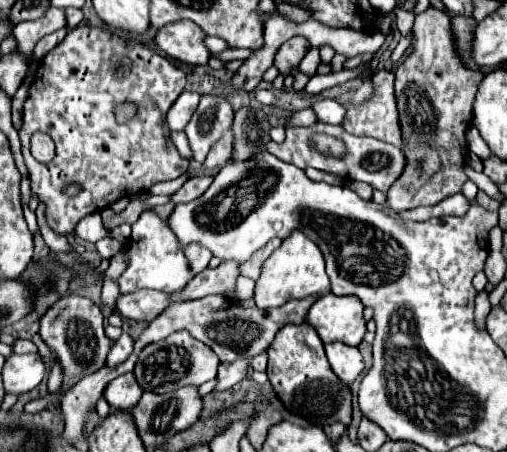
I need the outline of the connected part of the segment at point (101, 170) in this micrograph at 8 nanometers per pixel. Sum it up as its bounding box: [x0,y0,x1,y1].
[19,25,189,235]

